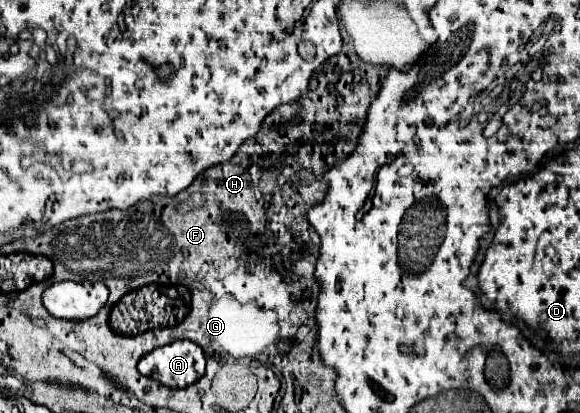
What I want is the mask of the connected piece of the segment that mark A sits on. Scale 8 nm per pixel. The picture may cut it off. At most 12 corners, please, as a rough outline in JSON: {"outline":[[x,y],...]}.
{"outline":[[193,341],[147,353],[139,373],[165,387],[189,387],[205,375]]}

